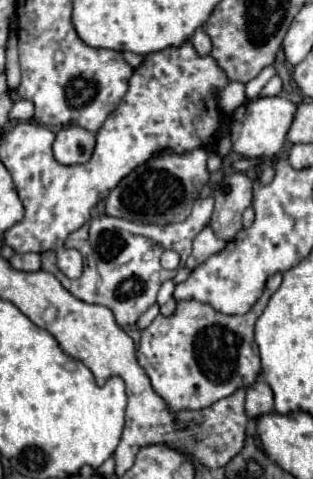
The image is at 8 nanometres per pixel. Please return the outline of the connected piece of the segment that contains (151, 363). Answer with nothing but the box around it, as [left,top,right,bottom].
[137,273,281,411]

